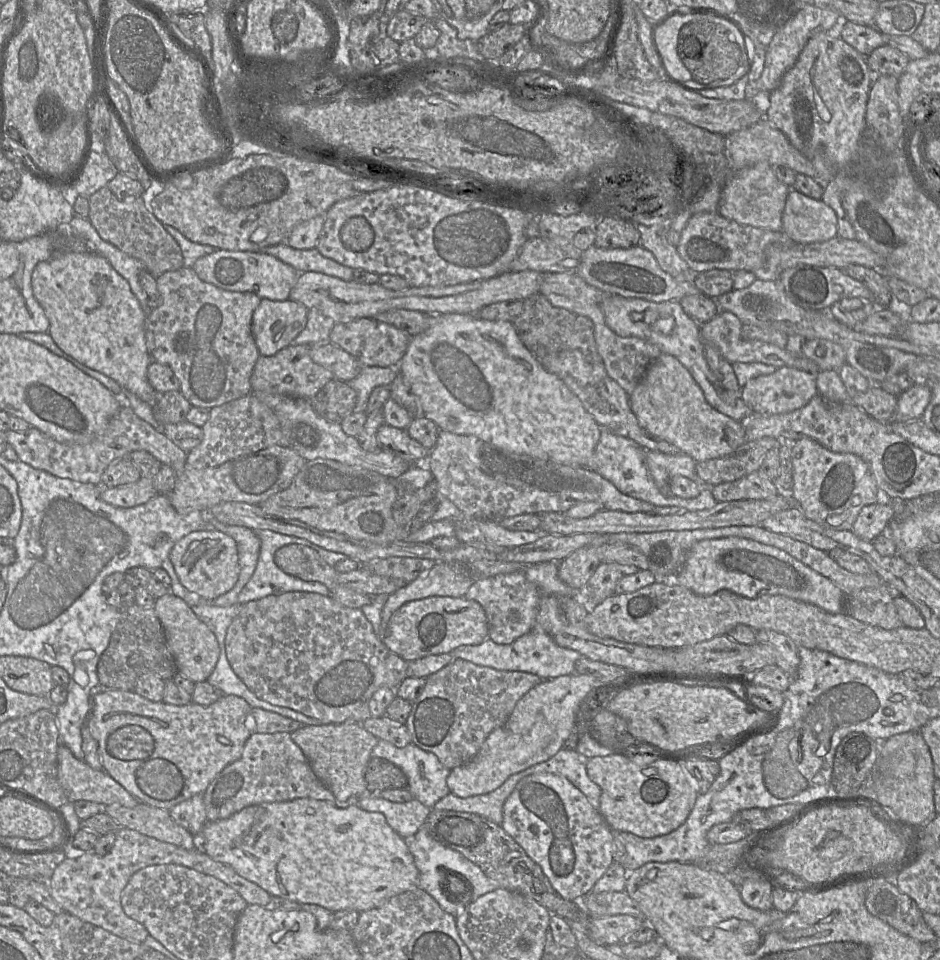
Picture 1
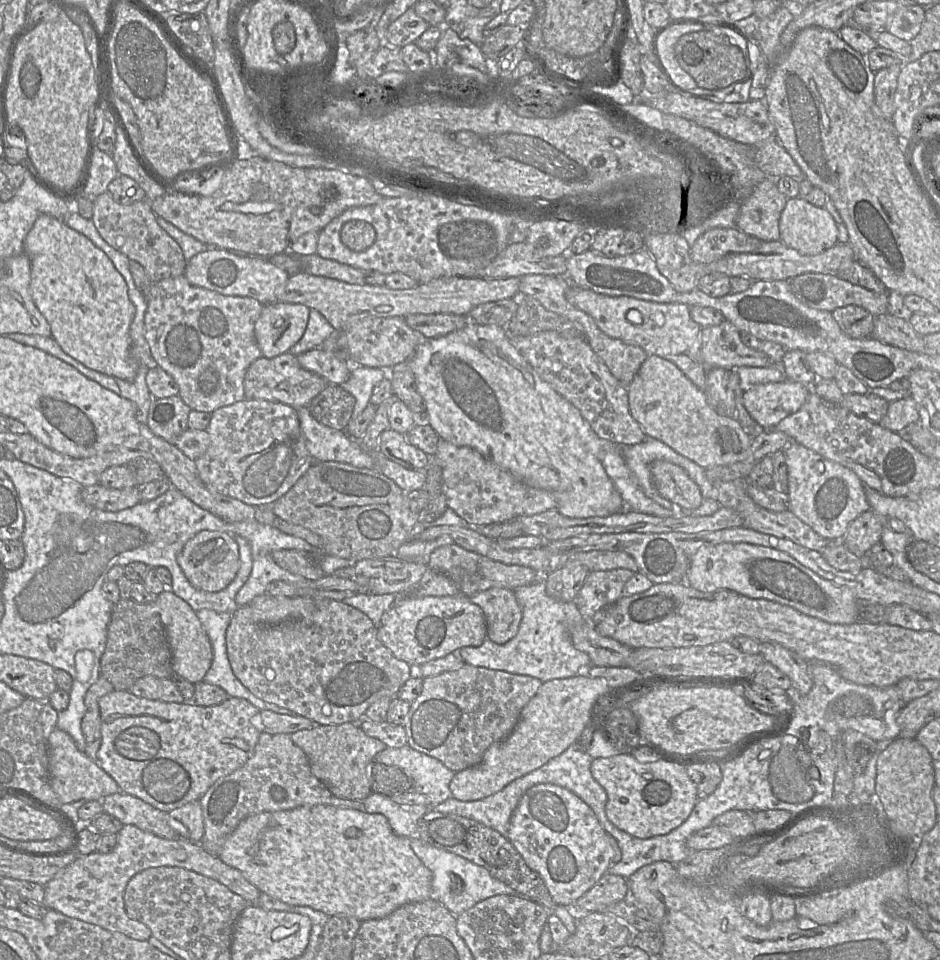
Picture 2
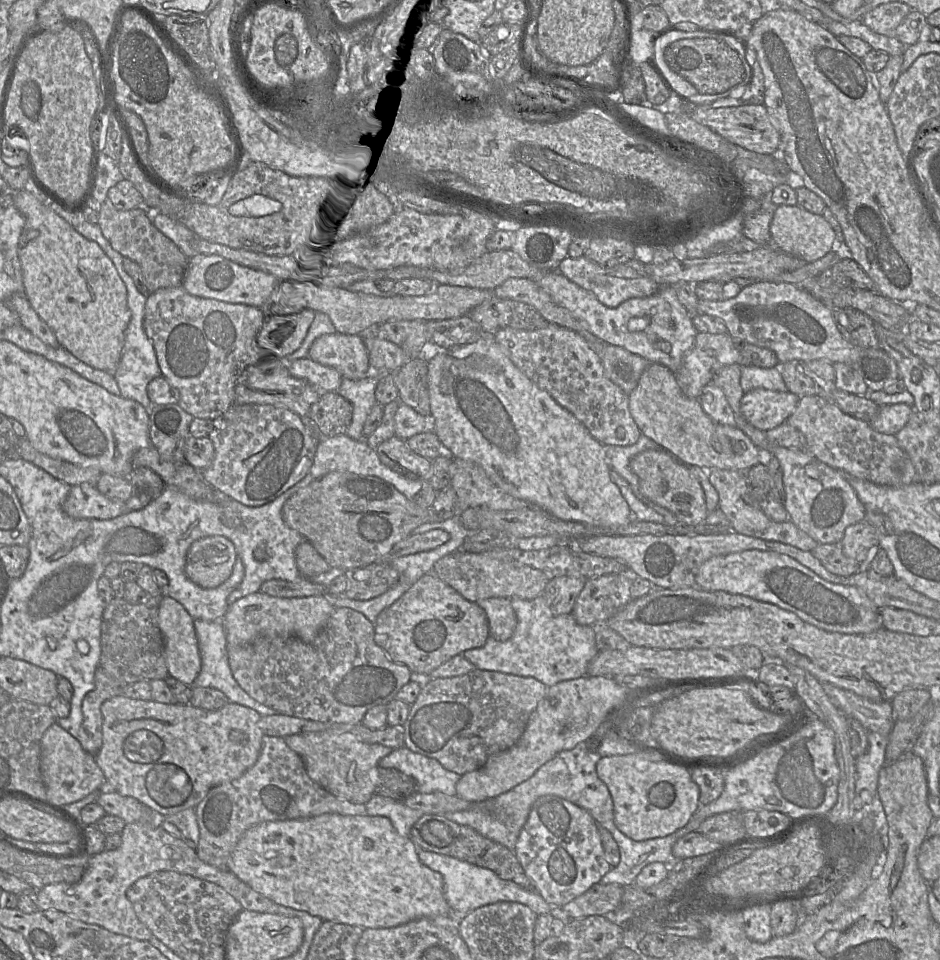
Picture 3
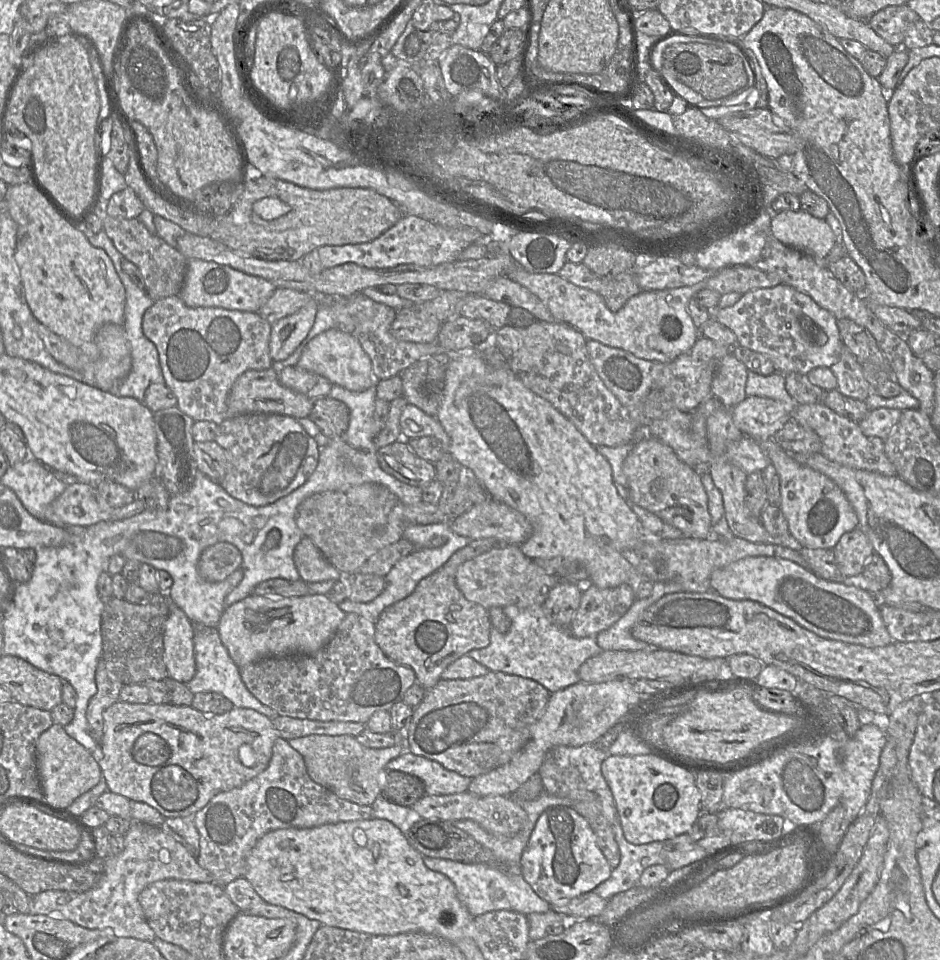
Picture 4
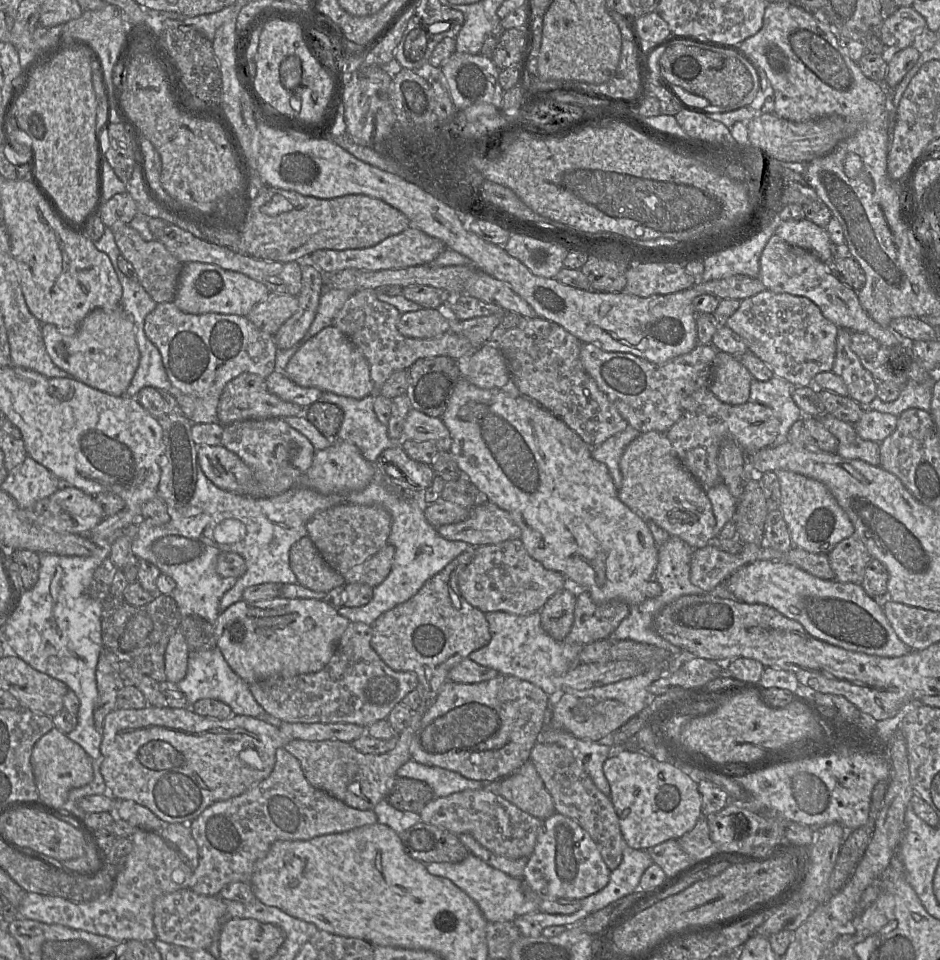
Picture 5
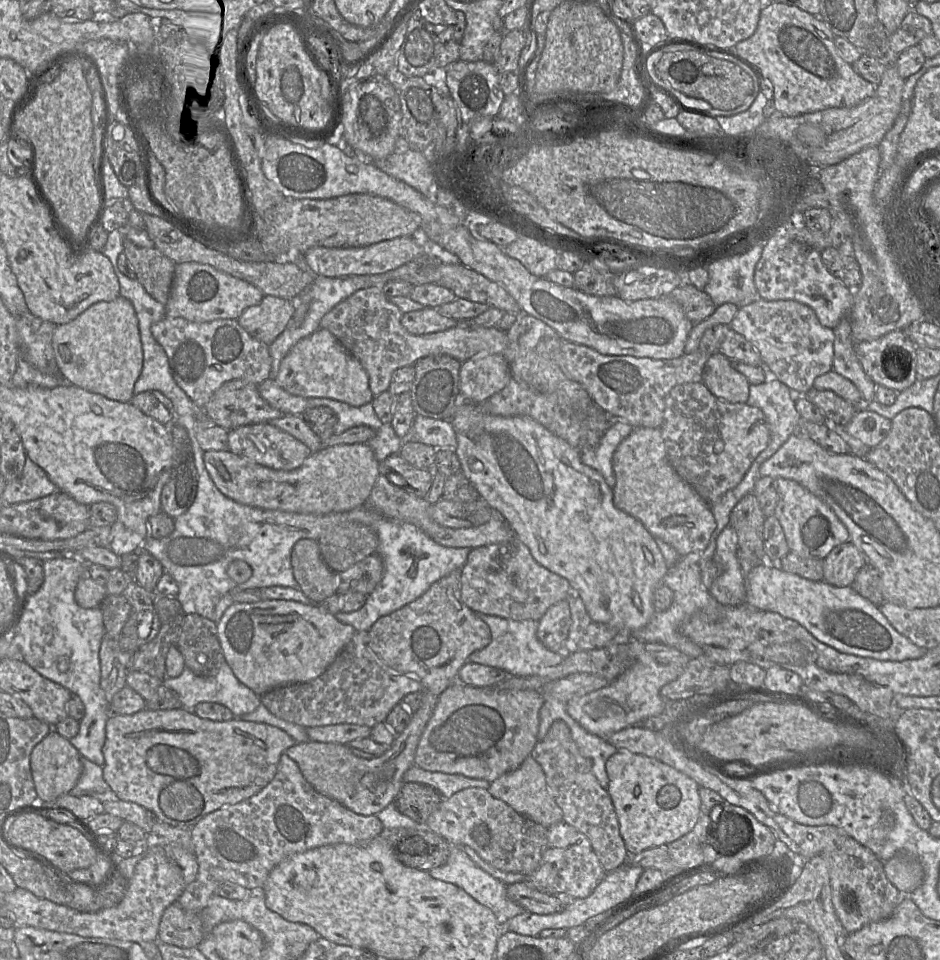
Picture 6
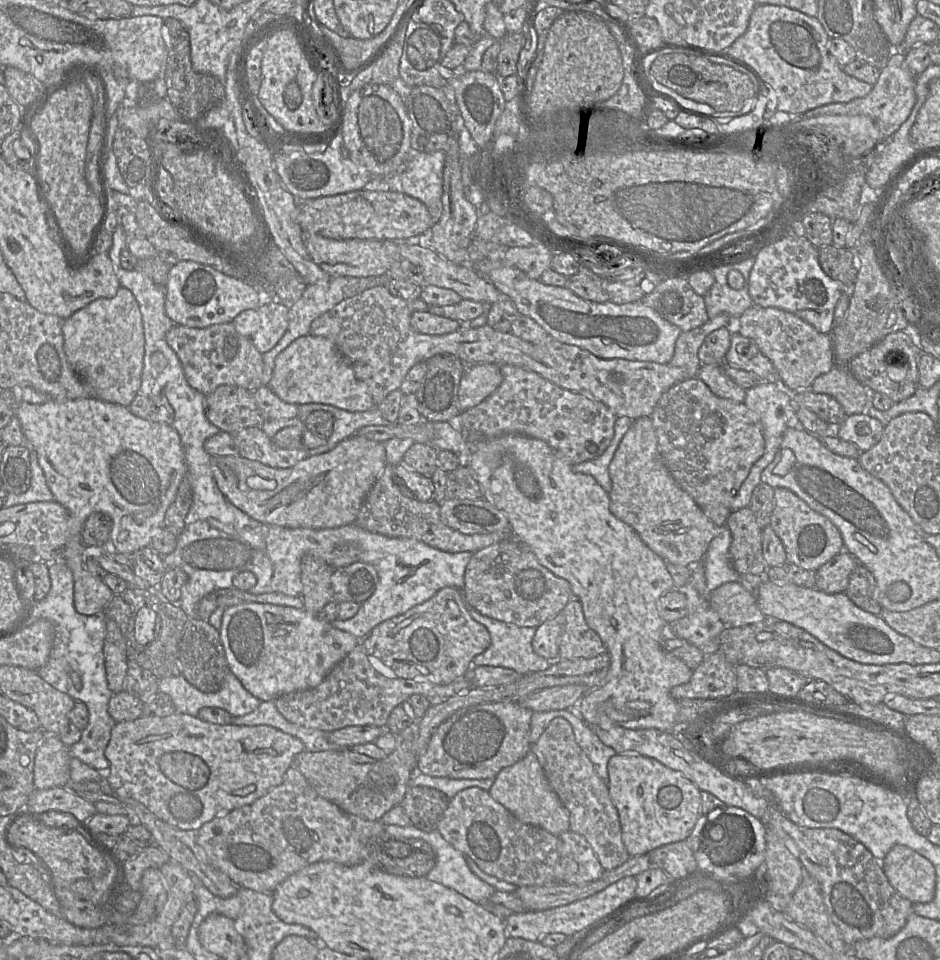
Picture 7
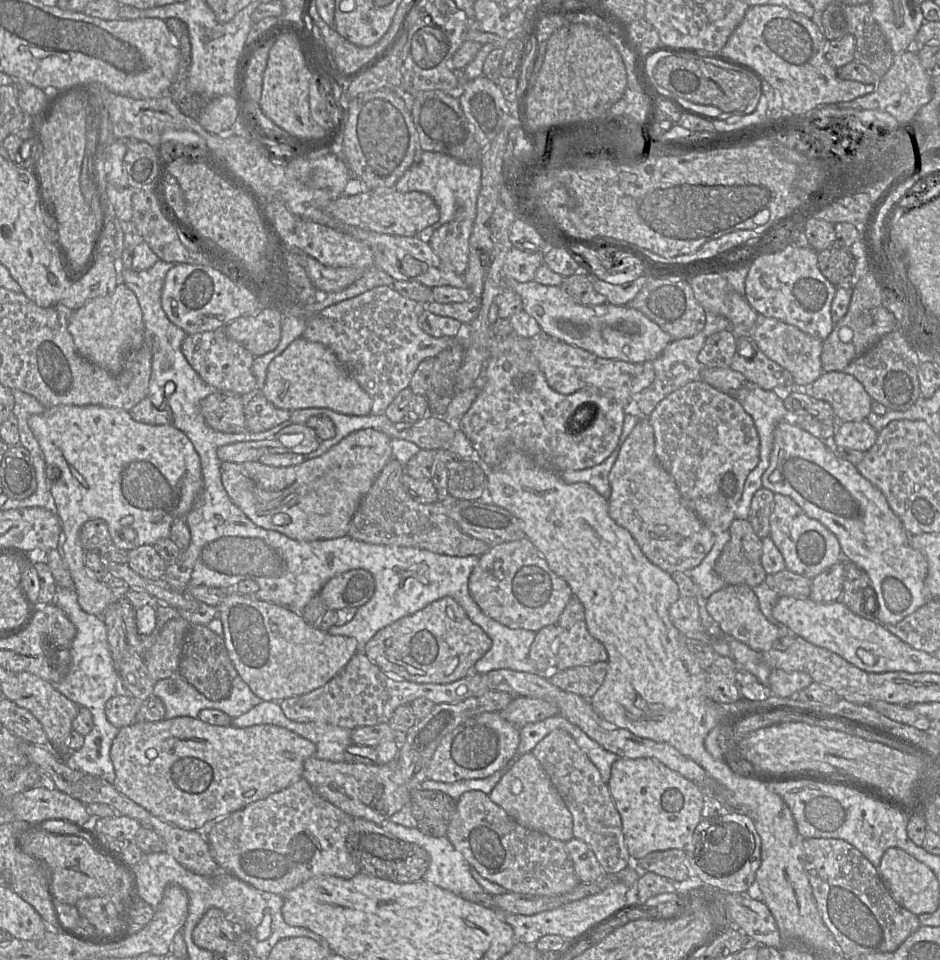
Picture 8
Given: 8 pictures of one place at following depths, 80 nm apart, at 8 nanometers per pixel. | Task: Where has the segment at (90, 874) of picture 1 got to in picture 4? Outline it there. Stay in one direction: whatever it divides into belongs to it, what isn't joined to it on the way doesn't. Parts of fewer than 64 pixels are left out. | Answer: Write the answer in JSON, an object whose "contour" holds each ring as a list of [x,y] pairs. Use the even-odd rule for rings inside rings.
{"contour":[[[132,822],[124,836],[124,844],[125,848],[120,854],[109,855],[104,859],[102,877],[96,886],[82,893],[48,890],[31,896],[29,913],[67,919],[88,929],[110,928],[117,937],[153,942],[156,935],[147,923],[139,903],[140,893],[160,880],[213,882],[212,874],[198,864],[197,857],[161,827]]]}

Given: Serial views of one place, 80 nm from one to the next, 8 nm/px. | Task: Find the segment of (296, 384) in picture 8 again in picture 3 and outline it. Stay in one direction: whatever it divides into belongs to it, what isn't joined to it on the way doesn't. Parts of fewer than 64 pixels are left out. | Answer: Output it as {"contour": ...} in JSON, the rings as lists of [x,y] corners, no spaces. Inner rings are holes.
{"contour":[[[335,332],[319,337],[308,350],[307,356],[313,361],[336,369],[343,378],[360,380],[371,372],[369,354],[360,335],[348,335]]]}

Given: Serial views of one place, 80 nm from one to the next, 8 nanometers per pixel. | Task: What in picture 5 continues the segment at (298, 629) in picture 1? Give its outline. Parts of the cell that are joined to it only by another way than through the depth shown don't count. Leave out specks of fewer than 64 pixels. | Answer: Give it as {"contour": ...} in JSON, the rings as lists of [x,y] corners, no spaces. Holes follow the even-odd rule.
{"contour":[[[351,622],[340,637],[335,650],[320,671],[294,677],[270,677],[249,684],[255,700],[270,715],[283,722],[294,723],[354,723],[365,728],[374,722],[386,719],[404,696],[418,686],[418,678],[410,671],[390,668],[371,646],[372,627],[362,622]]]}

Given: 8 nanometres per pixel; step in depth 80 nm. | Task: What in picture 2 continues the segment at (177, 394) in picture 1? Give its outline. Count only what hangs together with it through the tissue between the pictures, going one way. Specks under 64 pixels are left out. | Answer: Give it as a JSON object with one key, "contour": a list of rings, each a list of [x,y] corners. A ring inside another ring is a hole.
{"contour":[[[179,395],[154,398],[147,418],[147,426],[158,437],[175,445],[177,439],[189,428],[191,409]]]}

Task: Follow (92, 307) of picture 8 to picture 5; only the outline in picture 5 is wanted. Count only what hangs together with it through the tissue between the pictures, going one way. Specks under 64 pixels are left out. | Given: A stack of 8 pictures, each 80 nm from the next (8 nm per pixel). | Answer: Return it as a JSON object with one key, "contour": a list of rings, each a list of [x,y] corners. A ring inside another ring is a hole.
{"contour":[[[120,301],[120,306],[119,307],[116,307],[116,308],[96,308],[94,310],[92,310],[90,313],[87,314],[87,316],[81,321],[81,323],[79,324],[79,327],[76,331],[75,334],[73,335],[65,335],[63,334],[62,332],[59,331],[58,328],[56,328],[54,325],[50,325],[50,324],[42,324],[41,325],[41,333],[42,333],[42,337],[43,337],[43,341],[44,341],[44,345],[45,345],[45,348],[46,348],[46,351],[47,353],[49,354],[51,360],[53,361],[53,363],[58,366],[59,368],[63,369],[64,371],[66,371],[72,378],[76,379],[76,380],[79,380],[80,382],[92,387],[92,388],[95,388],[95,389],[98,389],[100,391],[103,391],[105,393],[108,393],[108,394],[111,394],[111,395],[114,395],[114,396],[123,396],[128,388],[128,386],[130,385],[131,383],[131,380],[137,370],[137,367],[139,365],[139,360],[140,360],[140,352],[139,352],[139,348],[138,348],[138,345],[137,345],[137,341],[136,341],[136,335],[135,335],[135,329],[134,329],[134,323],[133,323],[133,319],[132,319],[132,316],[130,314],[128,314],[127,312],[124,311],[123,307],[121,306],[121,301]]]}

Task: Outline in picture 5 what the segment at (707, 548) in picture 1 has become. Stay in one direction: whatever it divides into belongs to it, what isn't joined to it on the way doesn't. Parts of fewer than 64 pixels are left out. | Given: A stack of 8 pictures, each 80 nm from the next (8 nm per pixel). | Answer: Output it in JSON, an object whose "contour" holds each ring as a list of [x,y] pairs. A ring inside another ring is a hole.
{"contour":[[[768,560],[755,561],[734,571],[725,581],[734,599],[746,604],[764,604],[799,622],[814,638],[854,652],[880,657],[900,657],[912,649],[903,643],[889,624],[879,600],[869,597],[861,585],[822,580],[788,563]]]}

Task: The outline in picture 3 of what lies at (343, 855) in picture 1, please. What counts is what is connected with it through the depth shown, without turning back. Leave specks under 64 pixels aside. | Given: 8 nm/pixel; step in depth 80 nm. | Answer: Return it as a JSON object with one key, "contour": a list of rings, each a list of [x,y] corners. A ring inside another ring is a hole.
{"contour":[[[325,813],[304,819],[262,822],[249,828],[242,835],[228,860],[227,866],[228,870],[234,873],[242,882],[274,903],[306,911],[313,916],[320,917],[323,921],[333,921],[362,928],[392,928],[422,917],[451,917],[452,915],[452,909],[444,897],[442,875],[423,865],[418,859],[415,845],[410,838],[400,836],[390,820],[383,816],[349,816]]]}

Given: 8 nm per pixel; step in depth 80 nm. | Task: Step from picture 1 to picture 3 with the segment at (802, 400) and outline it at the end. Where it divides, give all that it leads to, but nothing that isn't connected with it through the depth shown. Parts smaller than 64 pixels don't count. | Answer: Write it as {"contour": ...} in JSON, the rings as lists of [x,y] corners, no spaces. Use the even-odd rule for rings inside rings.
{"contour":[[[757,388],[744,394],[740,410],[749,424],[767,432],[787,421],[794,413],[799,399],[789,391]]]}

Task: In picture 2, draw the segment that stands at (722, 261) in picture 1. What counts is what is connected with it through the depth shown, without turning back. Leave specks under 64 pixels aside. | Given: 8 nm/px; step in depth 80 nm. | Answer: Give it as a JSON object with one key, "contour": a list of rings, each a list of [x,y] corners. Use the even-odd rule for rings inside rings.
{"contour":[[[737,227],[712,228],[694,242],[689,255],[696,263],[709,263],[728,253],[752,252],[763,242]]]}

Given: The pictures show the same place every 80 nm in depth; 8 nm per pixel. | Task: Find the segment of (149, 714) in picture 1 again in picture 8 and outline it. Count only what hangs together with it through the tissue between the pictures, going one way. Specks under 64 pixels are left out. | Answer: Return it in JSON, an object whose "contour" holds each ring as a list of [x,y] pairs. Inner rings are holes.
{"contour":[[[182,716],[171,719],[162,719],[155,722],[135,721],[131,725],[120,728],[110,749],[110,759],[115,770],[113,786],[121,794],[125,795],[138,805],[142,806],[152,815],[167,823],[185,830],[198,830],[201,829],[208,821],[214,820],[215,818],[223,818],[253,802],[264,799],[269,795],[279,792],[299,781],[303,777],[305,760],[314,756],[315,753],[316,746],[312,742],[285,728],[275,725],[261,724],[237,728],[231,724],[229,726],[211,725],[201,721],[199,718]]]}

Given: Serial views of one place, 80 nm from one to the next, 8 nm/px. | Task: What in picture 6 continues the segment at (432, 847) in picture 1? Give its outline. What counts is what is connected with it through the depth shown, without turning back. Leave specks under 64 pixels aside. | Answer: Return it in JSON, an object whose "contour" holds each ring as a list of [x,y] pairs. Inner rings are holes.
{"contour":[[[451,846],[451,854],[447,862],[430,869],[428,873],[435,879],[451,883],[462,888],[478,903],[490,909],[494,913],[500,925],[506,925],[511,918],[525,912],[524,908],[507,897],[508,886],[479,868],[460,846]]]}

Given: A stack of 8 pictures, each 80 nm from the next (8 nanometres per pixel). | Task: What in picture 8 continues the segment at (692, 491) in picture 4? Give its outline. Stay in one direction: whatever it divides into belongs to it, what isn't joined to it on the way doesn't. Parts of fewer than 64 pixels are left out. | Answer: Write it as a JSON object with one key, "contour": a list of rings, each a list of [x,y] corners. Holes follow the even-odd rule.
{"contour":[[[641,416],[638,423],[623,442],[608,478],[611,487],[611,494],[608,499],[609,516],[618,525],[631,533],[651,563],[669,574],[685,572],[701,563],[712,548],[715,535],[687,505],[674,479],[657,459],[654,431],[648,417]]]}

